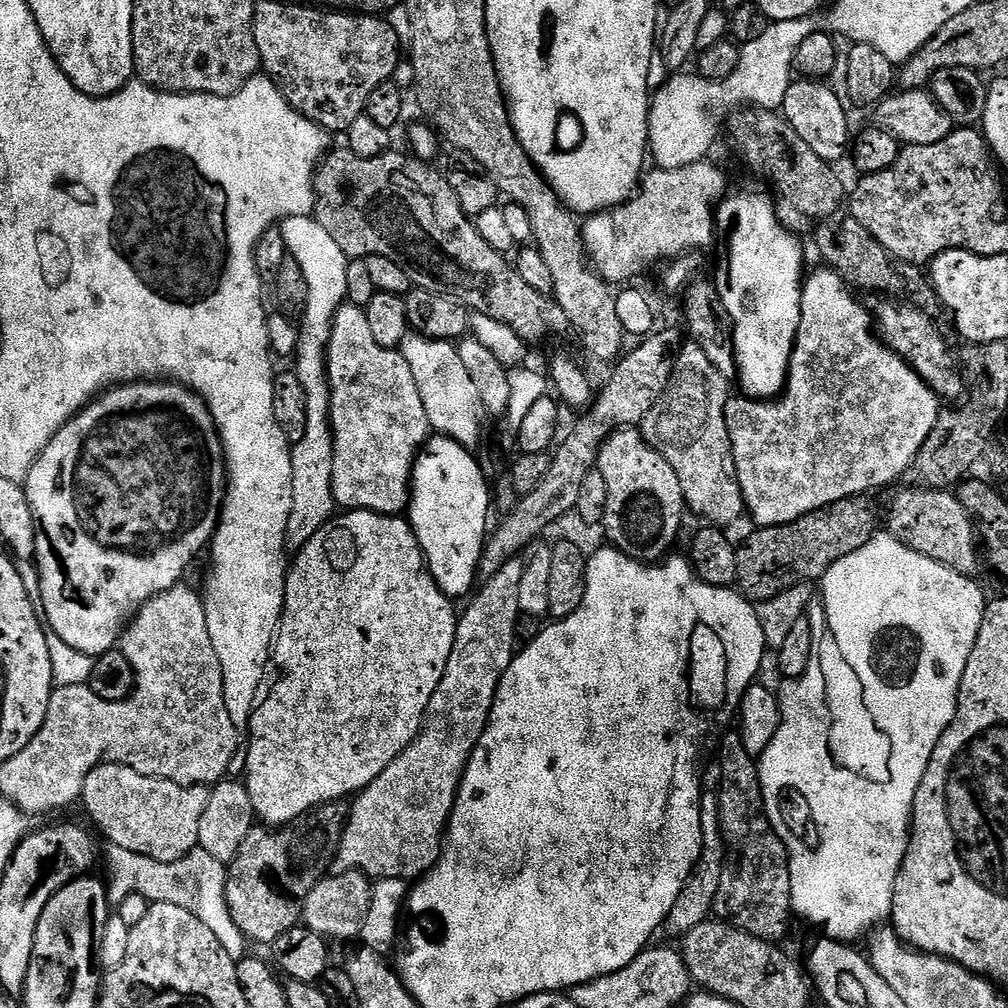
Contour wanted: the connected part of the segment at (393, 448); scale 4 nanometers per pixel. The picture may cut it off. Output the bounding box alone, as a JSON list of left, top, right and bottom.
[328,302,430,516]

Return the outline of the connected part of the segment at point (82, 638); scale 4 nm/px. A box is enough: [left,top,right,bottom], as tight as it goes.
[26,378,226,658]

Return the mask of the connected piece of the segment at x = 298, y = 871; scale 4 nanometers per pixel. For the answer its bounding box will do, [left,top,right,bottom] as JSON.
[226,802,349,946]

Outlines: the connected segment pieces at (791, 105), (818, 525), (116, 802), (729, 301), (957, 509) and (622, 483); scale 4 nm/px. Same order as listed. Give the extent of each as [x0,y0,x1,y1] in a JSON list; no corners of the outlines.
[[782,78,851,164],[735,495,882,602],[82,764,209,864],[714,192,806,400],[886,486,982,578],[596,428,686,562]]

